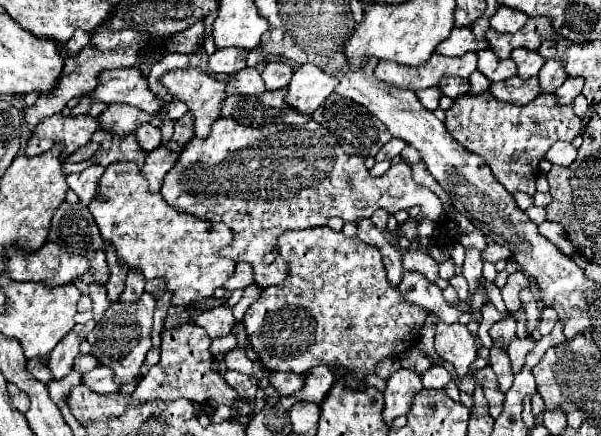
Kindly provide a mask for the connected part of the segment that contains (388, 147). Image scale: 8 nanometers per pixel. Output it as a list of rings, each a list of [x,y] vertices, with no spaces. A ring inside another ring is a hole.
[[[390,139],[380,151],[378,151],[378,155],[374,157],[376,161],[384,161],[384,159],[394,159],[394,157],[398,157],[400,155],[400,151],[406,147],[406,143],[404,141],[400,141],[400,139]]]

